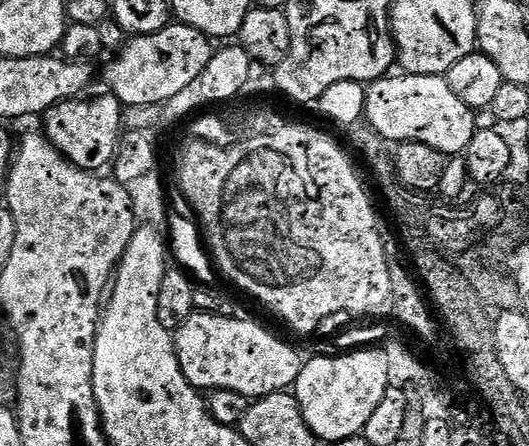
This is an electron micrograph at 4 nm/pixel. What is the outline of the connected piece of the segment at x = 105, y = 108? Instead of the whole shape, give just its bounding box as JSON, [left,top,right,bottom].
[41,94,124,174]

